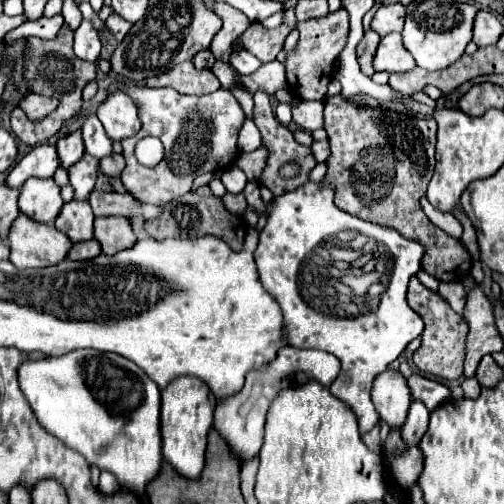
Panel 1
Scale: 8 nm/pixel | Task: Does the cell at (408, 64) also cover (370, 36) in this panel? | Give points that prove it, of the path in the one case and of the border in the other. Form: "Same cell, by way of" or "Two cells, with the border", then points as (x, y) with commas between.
Two cells, with the border (375, 71), (373, 59), (376, 55), (376, 50), (378, 49), (381, 37)

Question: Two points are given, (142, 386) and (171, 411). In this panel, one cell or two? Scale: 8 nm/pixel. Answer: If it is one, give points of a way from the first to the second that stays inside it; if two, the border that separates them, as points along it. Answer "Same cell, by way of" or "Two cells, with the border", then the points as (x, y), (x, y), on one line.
Two cells, with the border (161, 391), (160, 426), (163, 438), (162, 446), (165, 462)

